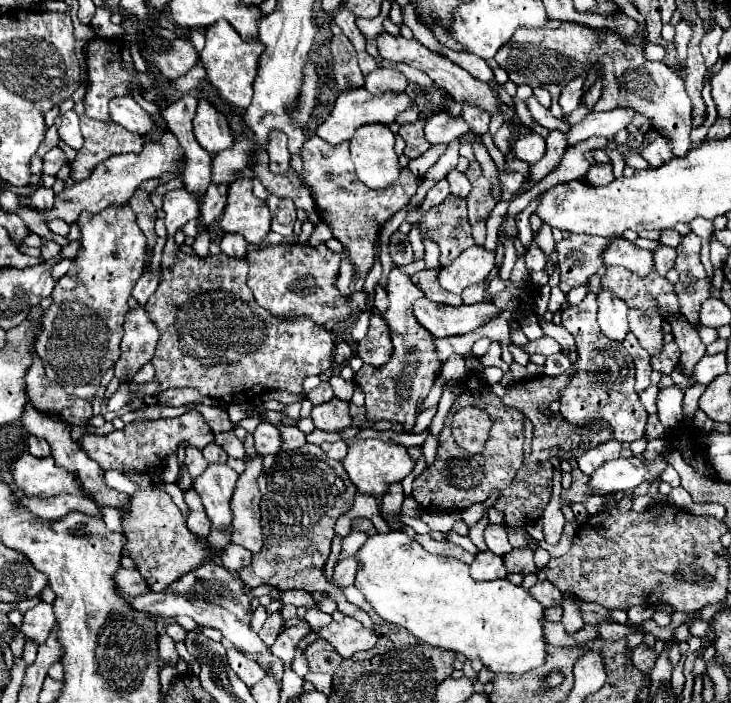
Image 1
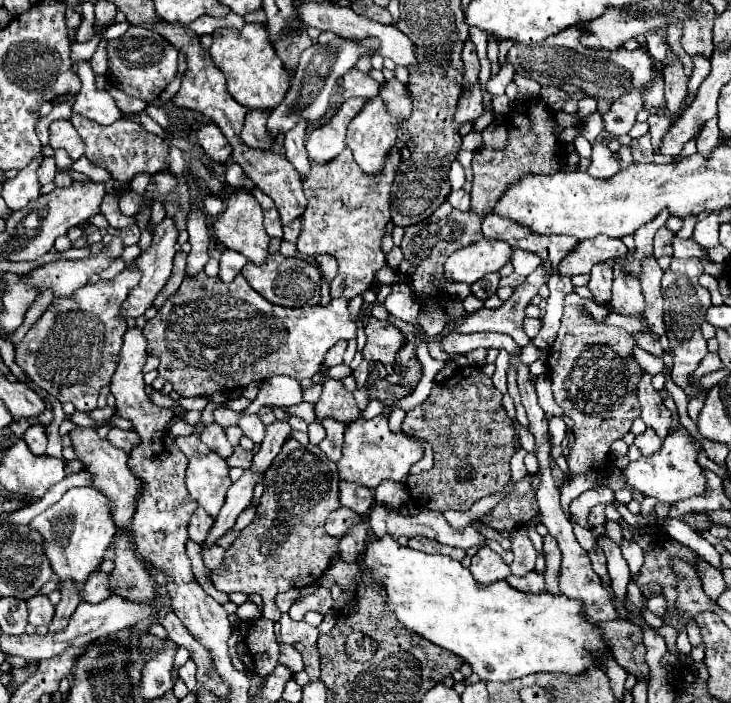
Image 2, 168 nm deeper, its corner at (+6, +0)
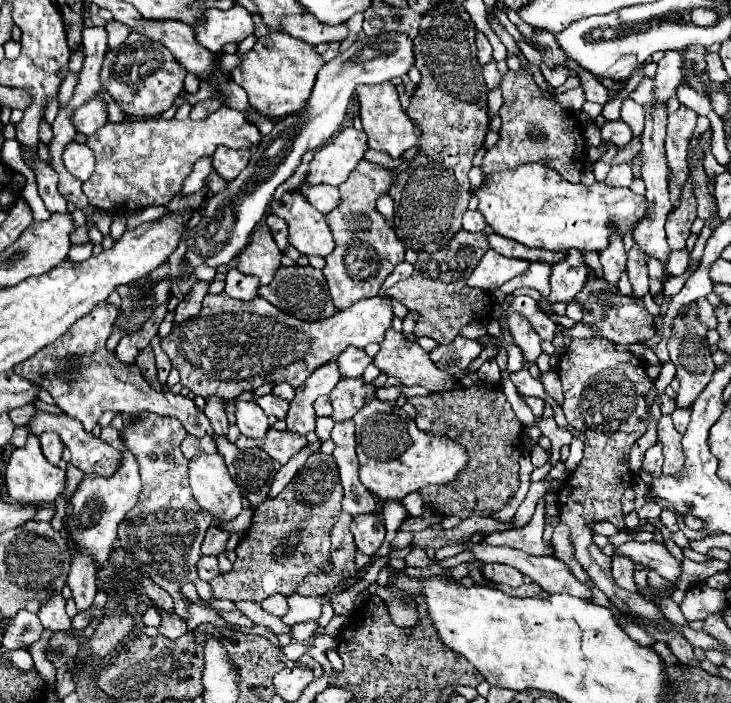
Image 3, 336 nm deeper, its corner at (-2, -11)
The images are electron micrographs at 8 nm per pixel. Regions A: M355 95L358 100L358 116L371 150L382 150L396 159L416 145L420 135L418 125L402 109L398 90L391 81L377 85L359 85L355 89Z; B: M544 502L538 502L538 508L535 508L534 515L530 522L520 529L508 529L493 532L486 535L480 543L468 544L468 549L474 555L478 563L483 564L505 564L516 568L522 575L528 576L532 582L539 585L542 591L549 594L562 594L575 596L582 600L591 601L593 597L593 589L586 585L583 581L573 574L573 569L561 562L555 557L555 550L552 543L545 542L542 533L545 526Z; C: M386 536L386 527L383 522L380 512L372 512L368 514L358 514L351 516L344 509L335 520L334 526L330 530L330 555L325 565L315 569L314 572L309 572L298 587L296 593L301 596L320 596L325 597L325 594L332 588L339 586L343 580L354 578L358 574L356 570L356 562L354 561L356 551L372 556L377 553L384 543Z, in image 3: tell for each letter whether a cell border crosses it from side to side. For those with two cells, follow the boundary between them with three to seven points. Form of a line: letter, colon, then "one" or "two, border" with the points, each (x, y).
A: one
B: two, border (480, 542), (493, 545), (509, 545), (534, 555), (554, 556)
C: two, border (352, 516), (349, 523), (349, 531), (353, 536), (357, 550)

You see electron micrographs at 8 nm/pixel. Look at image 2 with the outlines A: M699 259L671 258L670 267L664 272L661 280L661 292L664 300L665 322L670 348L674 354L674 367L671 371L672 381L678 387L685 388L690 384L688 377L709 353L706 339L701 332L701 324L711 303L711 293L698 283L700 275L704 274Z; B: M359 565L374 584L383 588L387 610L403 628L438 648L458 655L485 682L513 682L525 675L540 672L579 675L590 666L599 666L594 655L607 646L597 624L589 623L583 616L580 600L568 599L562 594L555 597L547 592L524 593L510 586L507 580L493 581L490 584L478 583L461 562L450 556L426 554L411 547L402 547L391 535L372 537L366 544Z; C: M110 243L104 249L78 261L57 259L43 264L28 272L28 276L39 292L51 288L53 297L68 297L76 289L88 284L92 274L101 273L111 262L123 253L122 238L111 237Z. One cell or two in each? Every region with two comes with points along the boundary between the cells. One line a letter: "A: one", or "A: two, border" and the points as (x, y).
A: one
B: one
C: one

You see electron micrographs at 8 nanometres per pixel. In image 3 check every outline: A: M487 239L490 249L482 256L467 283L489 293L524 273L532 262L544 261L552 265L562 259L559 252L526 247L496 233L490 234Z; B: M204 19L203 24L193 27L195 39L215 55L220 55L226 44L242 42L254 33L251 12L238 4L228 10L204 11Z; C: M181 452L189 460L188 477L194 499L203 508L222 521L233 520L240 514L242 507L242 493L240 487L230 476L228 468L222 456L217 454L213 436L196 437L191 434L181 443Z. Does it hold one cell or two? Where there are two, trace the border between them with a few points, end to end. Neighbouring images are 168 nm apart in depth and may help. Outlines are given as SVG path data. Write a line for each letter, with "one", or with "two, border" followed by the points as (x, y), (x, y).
A: two, border (490, 249), (507, 257), (518, 257), (531, 262)
B: one
C: two, border (216, 453), (198, 453), (189, 460)

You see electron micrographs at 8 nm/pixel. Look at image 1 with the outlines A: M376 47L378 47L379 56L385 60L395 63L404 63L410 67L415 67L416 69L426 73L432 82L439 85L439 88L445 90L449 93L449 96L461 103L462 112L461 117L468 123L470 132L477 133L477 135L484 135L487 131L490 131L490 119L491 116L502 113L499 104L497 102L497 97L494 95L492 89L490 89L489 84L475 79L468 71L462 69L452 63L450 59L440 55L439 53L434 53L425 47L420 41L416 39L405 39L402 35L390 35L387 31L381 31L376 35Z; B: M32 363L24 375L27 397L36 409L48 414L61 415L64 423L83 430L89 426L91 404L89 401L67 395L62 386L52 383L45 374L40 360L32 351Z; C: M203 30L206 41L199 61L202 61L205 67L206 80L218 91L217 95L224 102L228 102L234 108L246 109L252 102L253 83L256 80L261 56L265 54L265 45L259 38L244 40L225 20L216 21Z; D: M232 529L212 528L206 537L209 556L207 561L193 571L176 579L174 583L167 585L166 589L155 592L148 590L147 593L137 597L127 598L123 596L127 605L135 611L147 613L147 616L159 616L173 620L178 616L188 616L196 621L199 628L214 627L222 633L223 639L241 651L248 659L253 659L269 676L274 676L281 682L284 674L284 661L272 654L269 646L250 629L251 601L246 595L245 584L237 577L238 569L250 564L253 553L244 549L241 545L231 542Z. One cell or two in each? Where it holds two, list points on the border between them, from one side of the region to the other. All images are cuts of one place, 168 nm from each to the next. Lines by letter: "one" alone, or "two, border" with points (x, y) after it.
A: two, border (461, 104), (464, 101), (468, 101), (481, 107), (491, 115)
B: one
C: one
D: two, border (230, 541), (217, 556), (217, 560), (229, 571), (235, 573)

